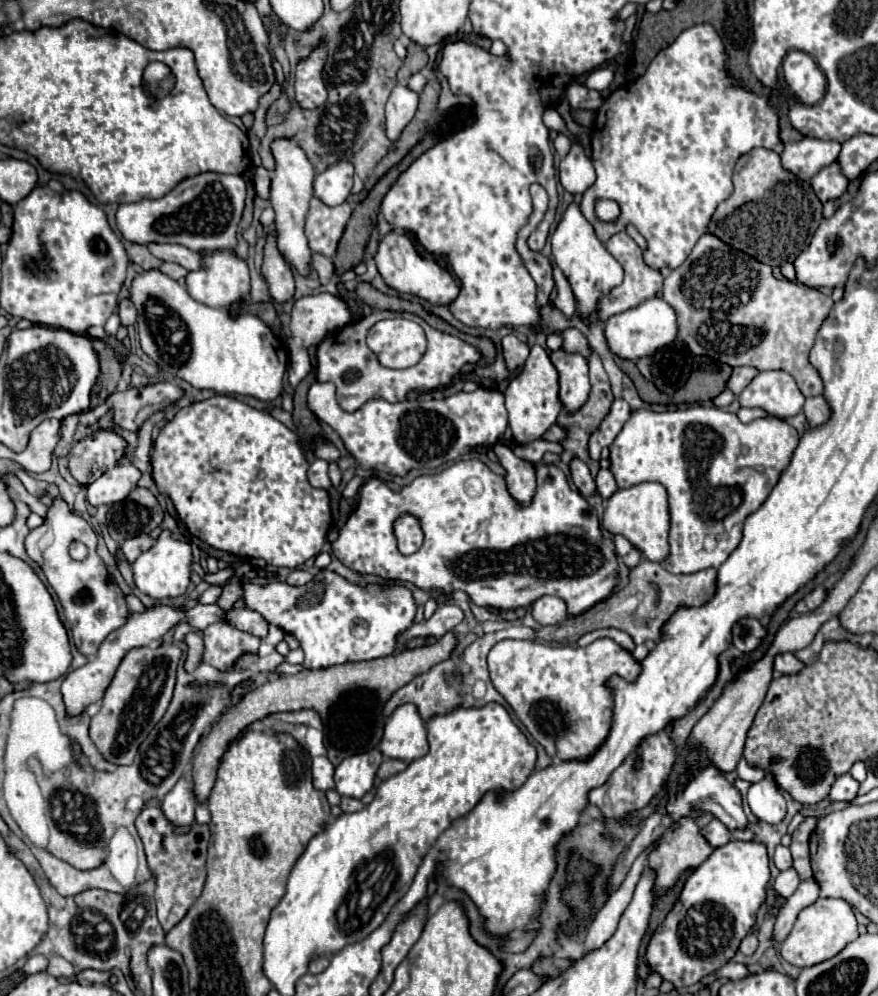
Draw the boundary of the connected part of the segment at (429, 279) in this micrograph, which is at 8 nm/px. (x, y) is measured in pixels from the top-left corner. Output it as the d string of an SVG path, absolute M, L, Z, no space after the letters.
M394 231L388 233L380 243L378 243L378 251L374 255L374 261L376 261L376 267L378 267L378 273L382 275L384 283L400 293L408 293L408 295L414 295L414 297L420 297L432 305L450 305L458 293L460 293L460 287L456 285L454 277L448 273L448 269L440 267L438 261L432 261L432 259L424 259L414 243L406 237L406 235L396 235Z

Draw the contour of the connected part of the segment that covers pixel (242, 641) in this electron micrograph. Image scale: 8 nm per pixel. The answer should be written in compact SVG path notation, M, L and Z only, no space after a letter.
M220 621L204 629L204 645L204 663L210 663L218 671L226 671L242 653L256 653L260 639L252 637L250 633L232 629L226 621Z

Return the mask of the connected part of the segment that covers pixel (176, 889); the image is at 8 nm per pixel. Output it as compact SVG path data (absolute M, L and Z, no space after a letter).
M150 799L136 819L138 835L144 843L150 871L156 875L156 907L158 921L168 933L200 897L206 881L206 847L210 839L208 825L194 823L186 835L176 835L172 825L166 821L156 799Z

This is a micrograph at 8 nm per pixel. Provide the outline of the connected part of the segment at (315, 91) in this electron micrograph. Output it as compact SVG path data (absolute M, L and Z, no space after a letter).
M322 39L306 59L298 61L294 101L298 103L300 109L316 109L326 101L328 91L322 77L326 57L328 57L328 45L326 45L326 39Z

